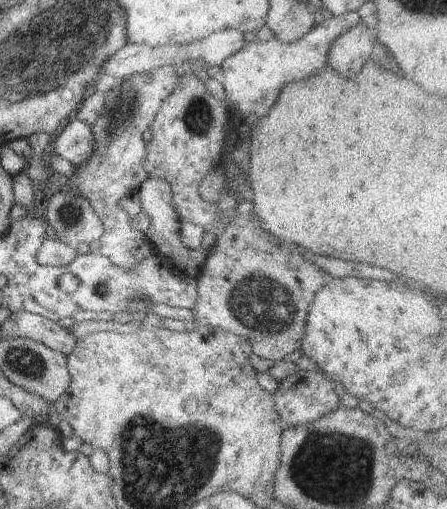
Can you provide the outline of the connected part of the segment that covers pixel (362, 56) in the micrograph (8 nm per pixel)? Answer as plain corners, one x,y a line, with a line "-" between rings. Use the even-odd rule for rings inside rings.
366,25
355,26
340,34
328,52
328,65
342,78
353,78
362,66
370,60
374,40
378,39
377,29

